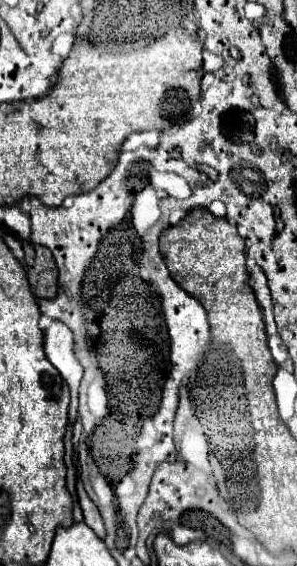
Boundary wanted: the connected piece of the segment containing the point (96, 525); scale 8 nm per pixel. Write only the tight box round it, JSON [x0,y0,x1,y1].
[77,481,105,539]

